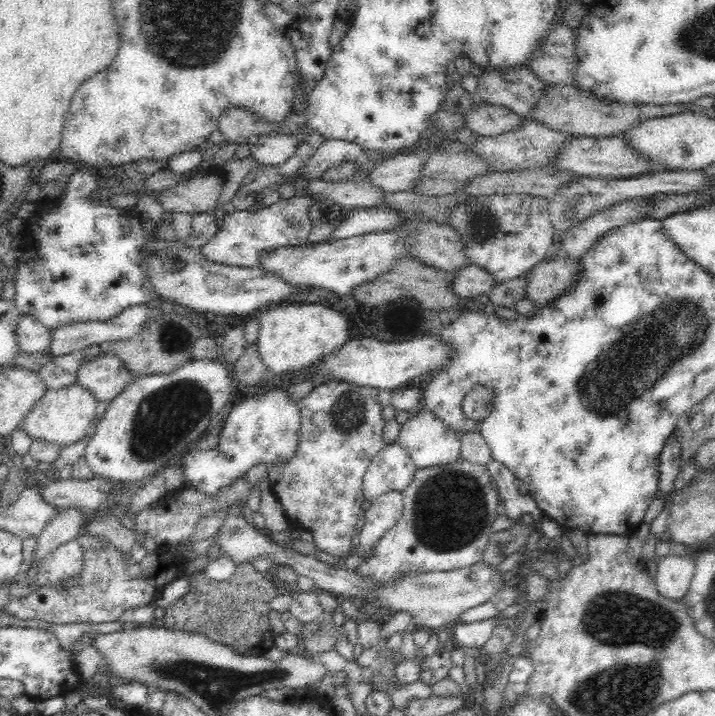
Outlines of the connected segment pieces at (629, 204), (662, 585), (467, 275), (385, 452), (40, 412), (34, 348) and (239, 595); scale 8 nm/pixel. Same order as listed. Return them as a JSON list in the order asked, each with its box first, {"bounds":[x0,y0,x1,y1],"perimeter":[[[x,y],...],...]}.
[{"bounds":[562,197,652,259],"perimeter":[[[650,197],[634,198],[608,206],[562,235],[563,255],[572,259],[582,258],[608,232],[630,223],[652,219],[649,218],[650,209]]]},{"bounds":[655,553,695,603],"perimeter":[[[670,553],[659,560],[657,566],[655,584],[658,593],[667,600],[680,603],[688,594],[695,574],[694,555],[684,558]]]},{"bounds":[453,265,500,298],"perimeter":[[[476,265],[465,266],[459,270],[453,280],[453,292],[461,298],[474,298],[489,292],[500,282],[494,280],[487,270]]]},{"bounds":[361,442,417,500],"perimeter":[[[397,442],[385,445],[372,459],[363,476],[361,489],[366,500],[392,490],[403,491],[417,470],[410,455]]]},{"bounds":[21,384,96,448],"perimeter":[[[80,384],[70,385],[60,390],[50,390],[24,417],[21,429],[33,440],[56,443],[62,448],[83,440],[95,424],[96,398]]]},{"bounds":[16,315,53,354],"perimeter":[[[21,315],[18,319],[16,334],[21,352],[28,354],[47,352],[53,341],[53,329],[28,315]]]},{"bounds":[159,563,278,656],"perimeter":[[[242,563],[238,565],[229,580],[215,582],[209,580],[204,571],[199,571],[188,579],[188,583],[190,589],[180,599],[159,608],[164,627],[187,633],[198,633],[205,638],[208,634],[210,641],[228,646],[234,650],[235,654],[241,656],[265,656],[272,648],[275,648],[276,636],[269,626],[268,613],[271,611],[270,600],[274,600],[278,590],[274,587],[273,580],[269,580],[268,573],[257,572],[252,563]]]}]

